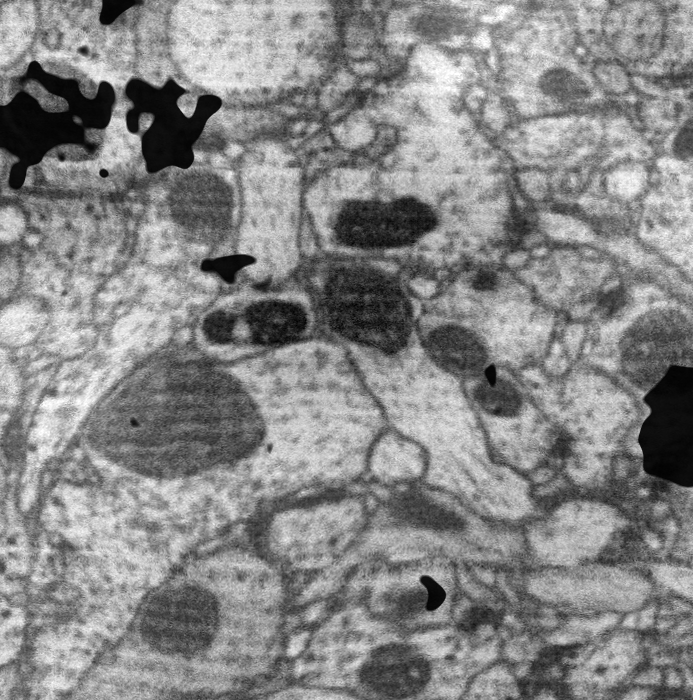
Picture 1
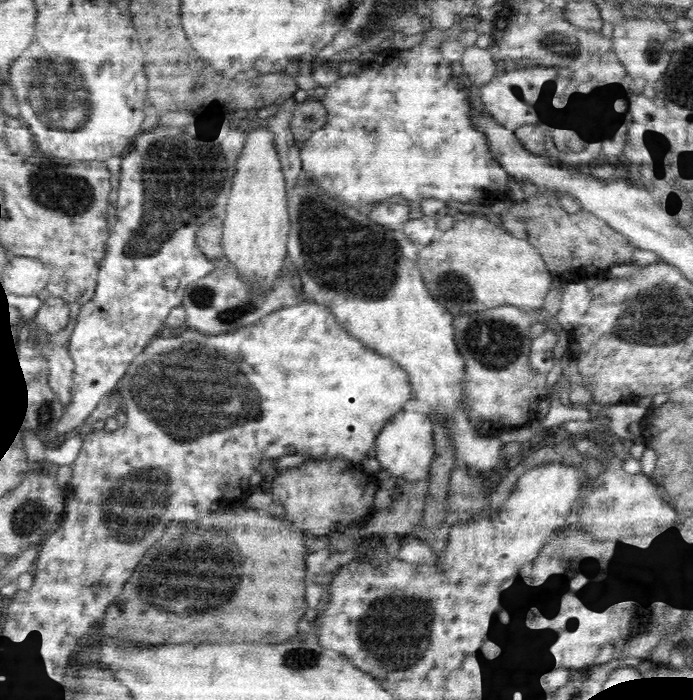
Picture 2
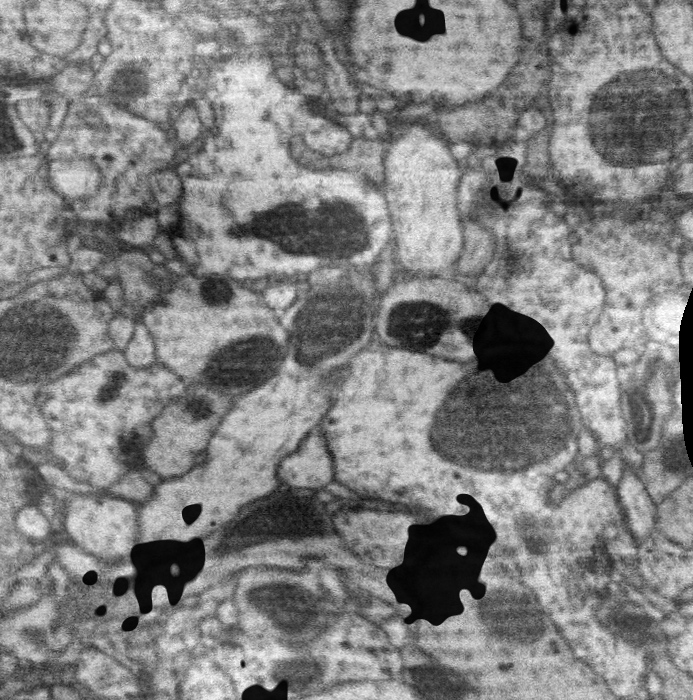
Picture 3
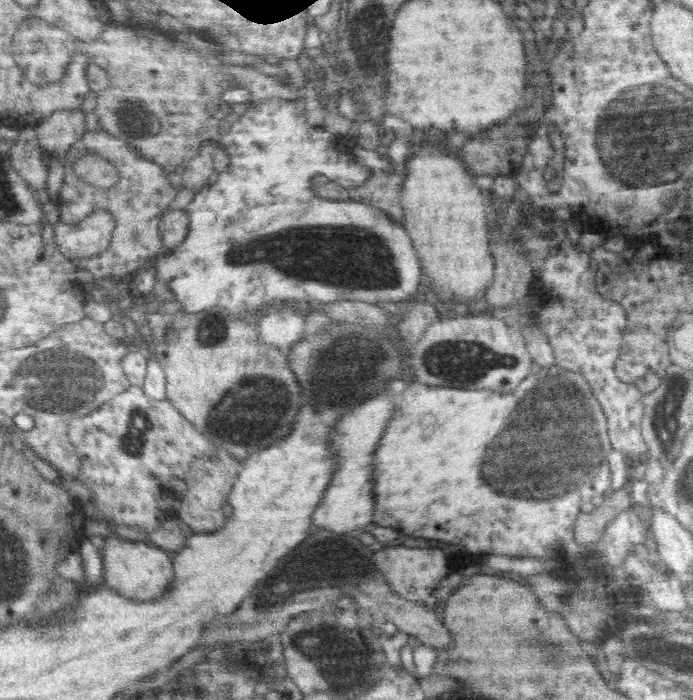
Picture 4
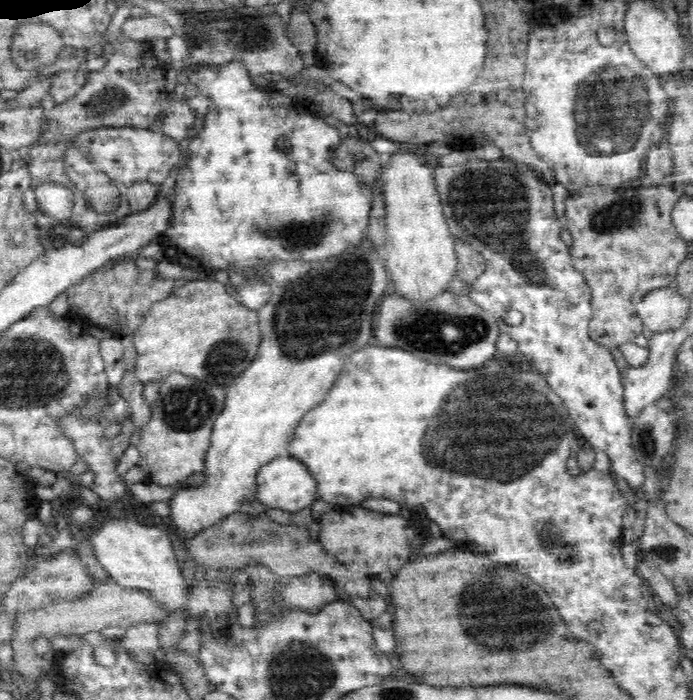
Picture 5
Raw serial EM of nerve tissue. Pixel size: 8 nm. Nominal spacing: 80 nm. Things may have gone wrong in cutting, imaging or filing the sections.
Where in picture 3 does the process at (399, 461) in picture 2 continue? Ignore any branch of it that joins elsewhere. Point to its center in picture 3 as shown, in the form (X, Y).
(310, 467)

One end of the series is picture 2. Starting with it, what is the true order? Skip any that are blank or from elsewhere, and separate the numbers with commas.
2, 5, 1, 3, 4

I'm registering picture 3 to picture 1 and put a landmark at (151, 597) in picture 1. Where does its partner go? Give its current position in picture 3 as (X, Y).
(535, 595)

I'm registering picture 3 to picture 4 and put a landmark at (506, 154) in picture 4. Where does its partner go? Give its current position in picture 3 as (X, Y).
(489, 125)

